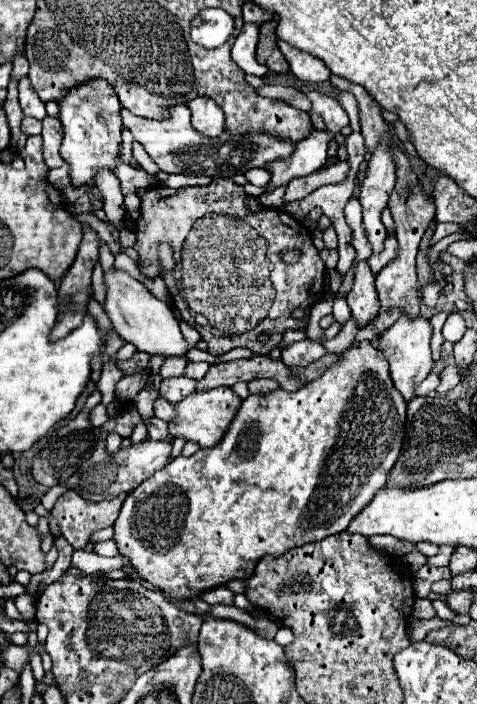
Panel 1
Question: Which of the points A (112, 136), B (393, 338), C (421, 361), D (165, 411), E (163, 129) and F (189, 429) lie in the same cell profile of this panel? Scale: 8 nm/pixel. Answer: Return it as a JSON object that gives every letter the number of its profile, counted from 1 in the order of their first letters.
{"A":1,"B":2,"C":2,"D":3,"E":4,"F":5}

